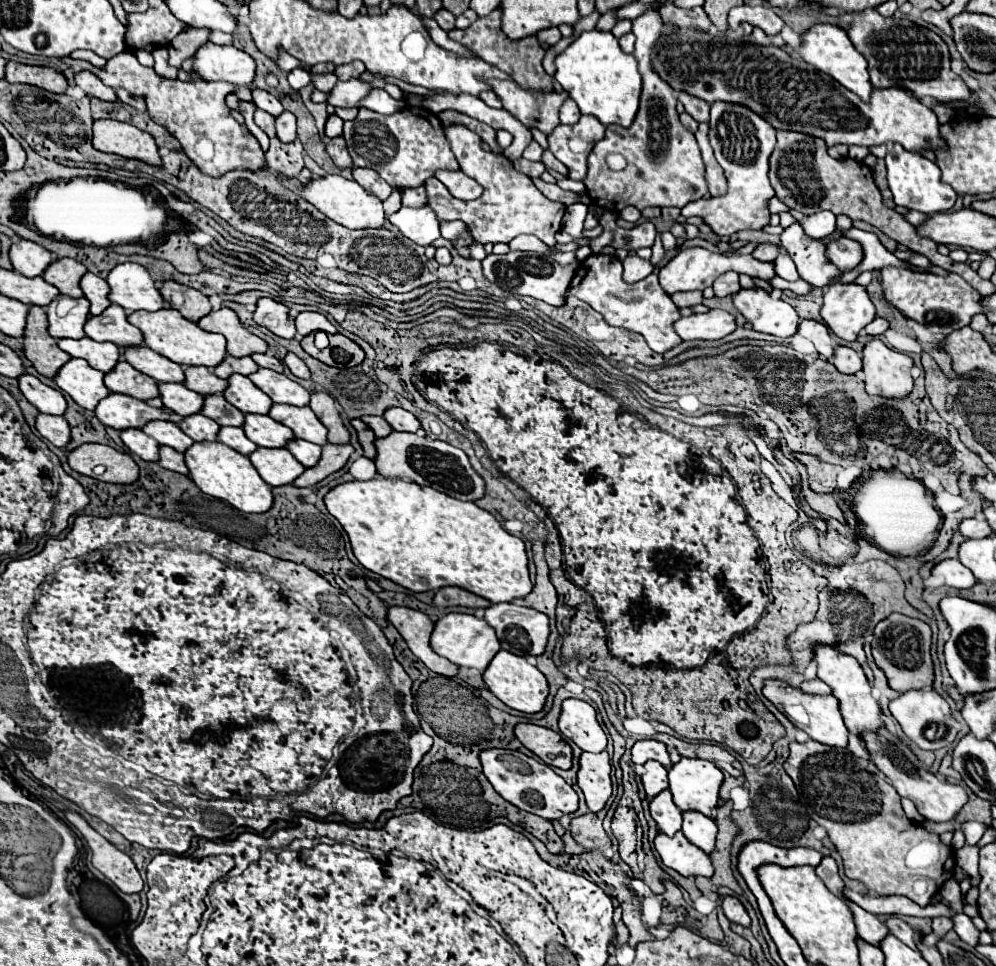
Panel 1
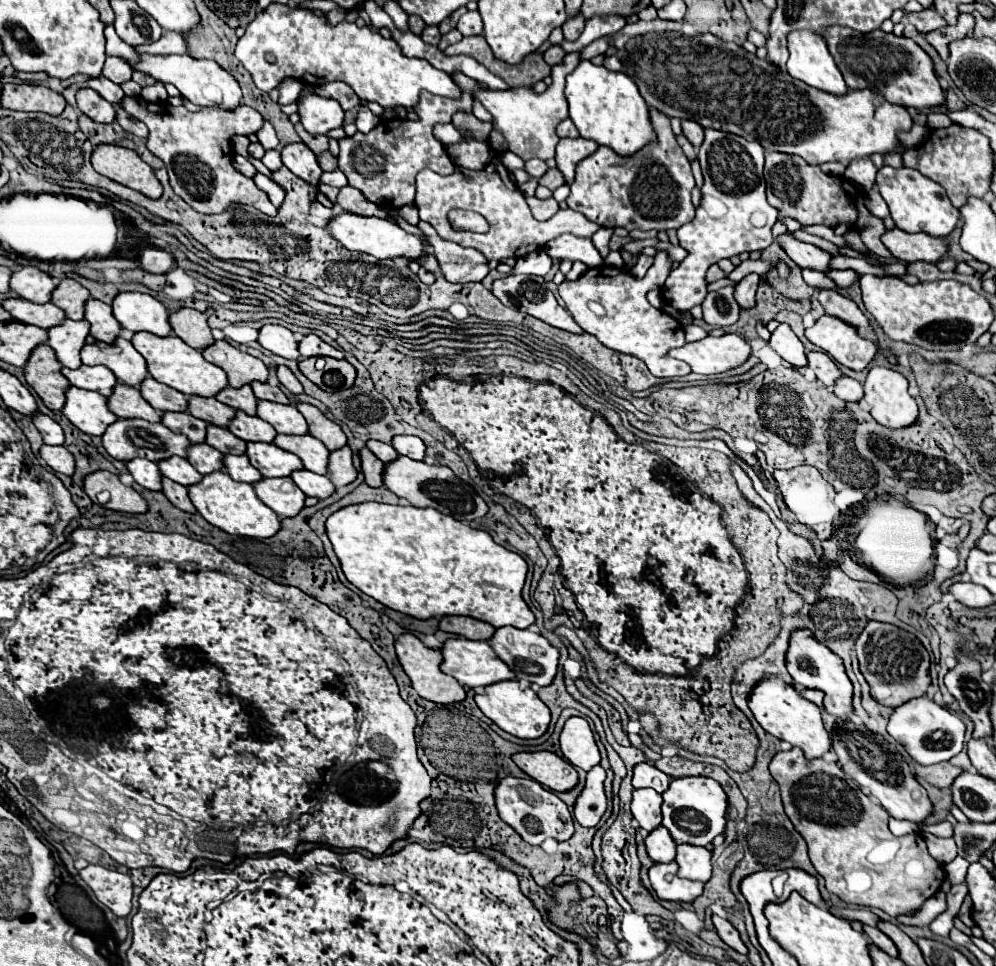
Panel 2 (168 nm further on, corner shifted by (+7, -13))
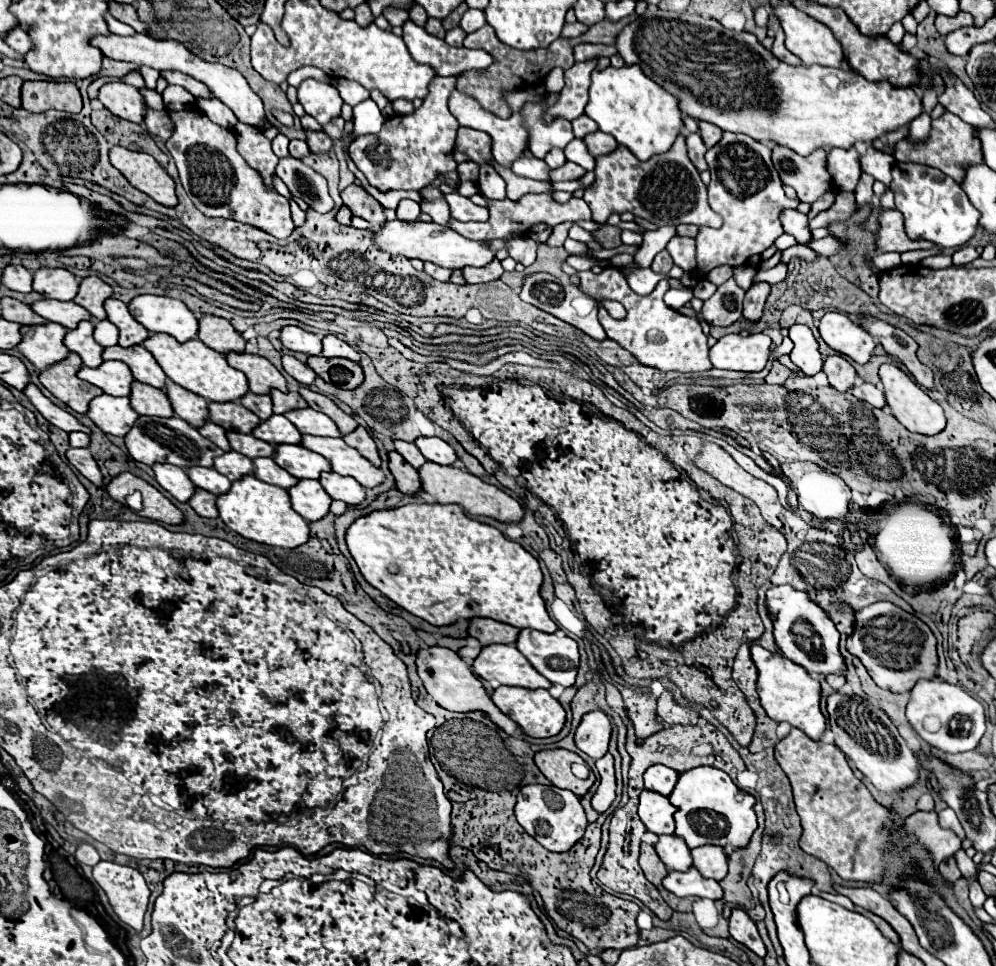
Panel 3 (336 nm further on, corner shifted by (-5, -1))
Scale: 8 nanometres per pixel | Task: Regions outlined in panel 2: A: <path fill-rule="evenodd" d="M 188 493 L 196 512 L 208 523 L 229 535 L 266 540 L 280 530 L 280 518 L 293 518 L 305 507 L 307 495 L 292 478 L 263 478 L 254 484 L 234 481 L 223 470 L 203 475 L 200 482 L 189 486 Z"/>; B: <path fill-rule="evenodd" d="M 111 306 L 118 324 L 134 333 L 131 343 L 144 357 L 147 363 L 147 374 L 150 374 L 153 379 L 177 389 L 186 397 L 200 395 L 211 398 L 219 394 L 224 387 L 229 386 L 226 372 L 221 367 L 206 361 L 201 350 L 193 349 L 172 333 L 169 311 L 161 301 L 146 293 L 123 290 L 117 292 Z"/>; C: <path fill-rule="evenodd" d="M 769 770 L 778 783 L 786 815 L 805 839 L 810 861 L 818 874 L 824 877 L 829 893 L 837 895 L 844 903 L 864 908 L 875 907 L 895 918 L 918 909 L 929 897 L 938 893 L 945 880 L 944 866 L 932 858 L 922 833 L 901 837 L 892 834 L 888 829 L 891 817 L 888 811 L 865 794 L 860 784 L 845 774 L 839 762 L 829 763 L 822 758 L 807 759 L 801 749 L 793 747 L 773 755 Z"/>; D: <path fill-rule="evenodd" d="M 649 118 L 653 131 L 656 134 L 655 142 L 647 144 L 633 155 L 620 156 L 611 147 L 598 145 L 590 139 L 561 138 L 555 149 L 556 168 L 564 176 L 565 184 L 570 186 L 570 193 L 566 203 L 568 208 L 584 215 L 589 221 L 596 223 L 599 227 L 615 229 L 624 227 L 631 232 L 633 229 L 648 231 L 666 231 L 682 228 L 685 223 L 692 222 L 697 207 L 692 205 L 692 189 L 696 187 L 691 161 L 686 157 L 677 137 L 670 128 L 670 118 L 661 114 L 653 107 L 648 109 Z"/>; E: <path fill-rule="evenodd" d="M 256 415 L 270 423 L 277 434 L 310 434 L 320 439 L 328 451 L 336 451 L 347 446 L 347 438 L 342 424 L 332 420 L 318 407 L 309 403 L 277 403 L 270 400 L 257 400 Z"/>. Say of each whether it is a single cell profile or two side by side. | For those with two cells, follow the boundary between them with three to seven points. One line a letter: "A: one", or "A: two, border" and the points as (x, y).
A: two, border (253, 484), (252, 488), (257, 497), (269, 506), (279, 518)
B: two, border (134, 333), (139, 330), (145, 330), (161, 336), (172, 333)
C: one
D: two, border (599, 145), (594, 152), (588, 154), (575, 167), (574, 177), (570, 185)
E: two, border (296, 404), (297, 410), (306, 422), (309, 433)

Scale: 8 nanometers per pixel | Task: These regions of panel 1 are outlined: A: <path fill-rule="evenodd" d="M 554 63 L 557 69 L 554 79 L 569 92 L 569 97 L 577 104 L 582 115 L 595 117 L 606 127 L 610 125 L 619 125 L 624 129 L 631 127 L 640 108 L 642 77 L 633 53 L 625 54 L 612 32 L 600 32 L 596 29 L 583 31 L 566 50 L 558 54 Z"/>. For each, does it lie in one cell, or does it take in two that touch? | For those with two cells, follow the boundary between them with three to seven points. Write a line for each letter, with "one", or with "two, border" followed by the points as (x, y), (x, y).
A: one

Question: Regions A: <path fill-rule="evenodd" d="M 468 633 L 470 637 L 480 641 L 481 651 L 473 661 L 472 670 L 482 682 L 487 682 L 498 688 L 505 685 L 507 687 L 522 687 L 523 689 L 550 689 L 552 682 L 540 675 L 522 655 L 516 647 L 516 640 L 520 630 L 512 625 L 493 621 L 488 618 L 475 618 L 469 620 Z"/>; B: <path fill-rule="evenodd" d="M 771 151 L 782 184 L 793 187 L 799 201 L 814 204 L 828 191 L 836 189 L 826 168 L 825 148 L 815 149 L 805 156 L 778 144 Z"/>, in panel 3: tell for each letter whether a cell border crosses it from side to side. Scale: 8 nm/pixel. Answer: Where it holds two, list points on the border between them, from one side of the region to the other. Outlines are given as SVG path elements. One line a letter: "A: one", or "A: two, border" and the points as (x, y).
A: two, border (514, 644), (492, 643), (481, 647)
B: one

